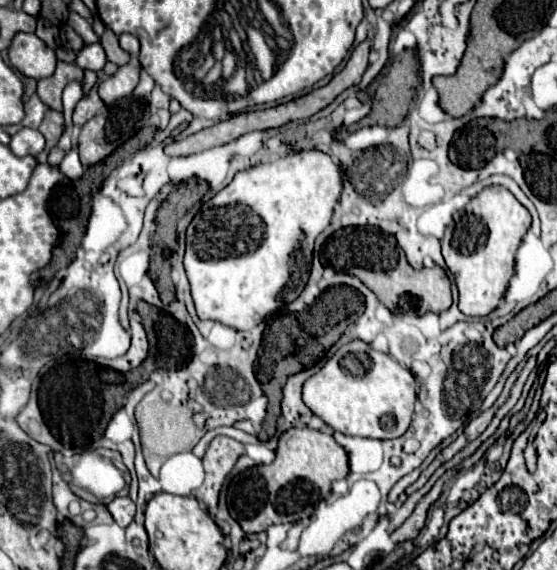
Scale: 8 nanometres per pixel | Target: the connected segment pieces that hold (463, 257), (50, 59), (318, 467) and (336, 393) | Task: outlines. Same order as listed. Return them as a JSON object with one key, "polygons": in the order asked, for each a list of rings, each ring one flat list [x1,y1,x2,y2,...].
{"polygons":[[[493,185,483,189,479,195,475,195,467,205,465,211,459,215,459,219,455,223,449,225,447,233,441,239,441,247,443,247,443,257,445,263,449,267,449,271,455,277,455,283,459,287,459,309,463,315,489,315,499,301,505,295,505,289,509,285,509,279,515,275,515,251,523,239,523,235,527,233,531,225,531,215,529,211,513,197,511,191,507,191,505,187]],[[17,33,9,47,9,61,25,77,35,81,51,77,57,65,55,51,33,33]],[[291,427,279,437,273,463,245,469,229,479,227,507,245,533,261,533,275,523,295,523,311,517,319,501,331,493,331,483,345,479,347,473,347,451,333,435,309,427]],[[357,339,343,345,319,373,305,381,303,401,331,429,343,435,395,439,403,435,411,423,417,383,411,371,391,355,375,351,365,341]]]}

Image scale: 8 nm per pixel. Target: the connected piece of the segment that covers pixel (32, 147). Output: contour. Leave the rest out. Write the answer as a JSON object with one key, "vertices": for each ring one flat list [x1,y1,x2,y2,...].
{"vertices":[[23,127,21,131,17,131,13,137,11,137,11,143,9,143,11,151,19,157,23,155,33,155,37,157,43,149,45,149,45,139,43,135,37,131,37,129,29,129,29,127]]}

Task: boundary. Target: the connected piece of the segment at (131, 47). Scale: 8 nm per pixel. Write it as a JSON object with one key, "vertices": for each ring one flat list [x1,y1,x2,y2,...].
{"vertices":[[123,33,123,35,119,35,119,43,121,43,121,47,123,47,129,55,133,55,133,57,139,55,139,41,137,41,137,37,133,37,133,35,129,35,129,33]]}

